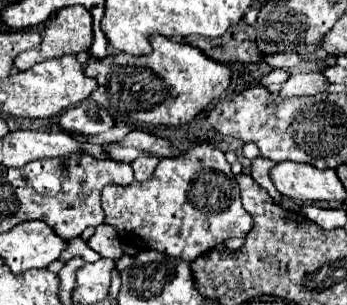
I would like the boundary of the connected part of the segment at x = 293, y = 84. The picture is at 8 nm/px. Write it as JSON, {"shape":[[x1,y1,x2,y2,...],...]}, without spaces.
{"shape":[[309,72,309,74,293,74,281,88,281,96,315,96,329,88,329,80,321,72]]}

